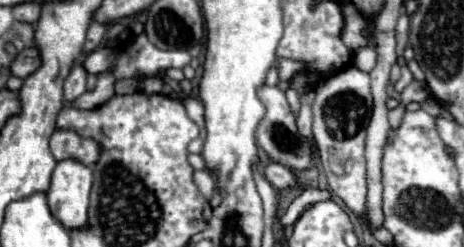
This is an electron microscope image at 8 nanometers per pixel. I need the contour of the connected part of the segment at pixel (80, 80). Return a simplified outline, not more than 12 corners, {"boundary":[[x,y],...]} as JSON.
{"boundary":[[75,64],[65,78],[65,100],[87,90],[87,70]]}

